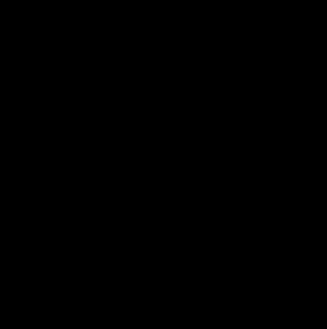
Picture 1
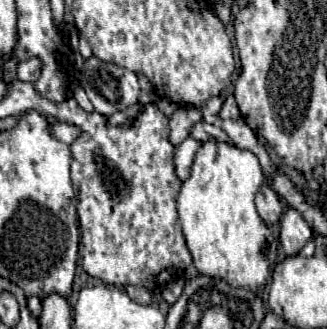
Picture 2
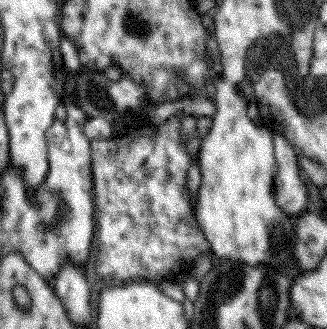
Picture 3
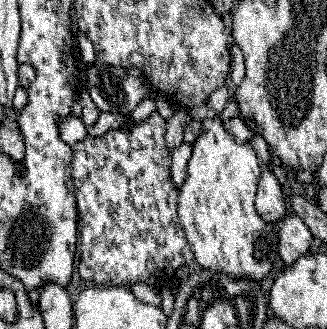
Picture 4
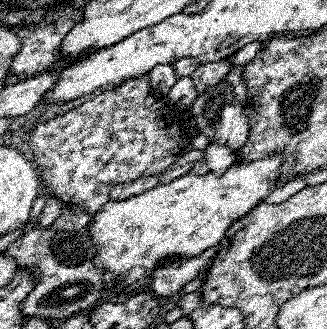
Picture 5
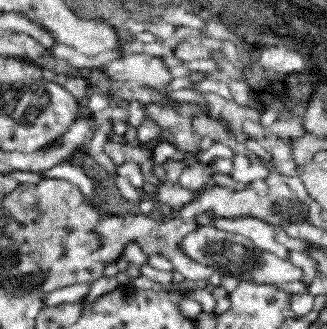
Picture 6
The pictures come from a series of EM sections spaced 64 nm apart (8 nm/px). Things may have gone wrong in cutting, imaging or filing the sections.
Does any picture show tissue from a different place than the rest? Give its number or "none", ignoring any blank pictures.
6

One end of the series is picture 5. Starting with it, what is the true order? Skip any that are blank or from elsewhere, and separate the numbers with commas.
5, 3, 4, 2

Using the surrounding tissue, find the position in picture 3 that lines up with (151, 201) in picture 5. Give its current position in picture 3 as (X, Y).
(212, 184)

